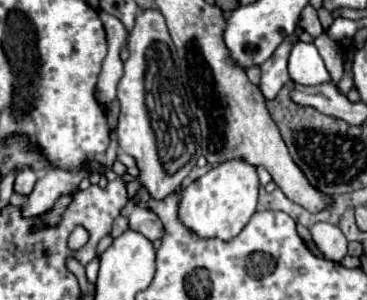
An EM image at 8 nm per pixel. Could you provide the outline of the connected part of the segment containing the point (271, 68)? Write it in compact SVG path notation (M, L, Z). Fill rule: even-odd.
M296 28L294 34L290 34L276 48L276 52L262 64L260 90L262 90L262 94L264 94L266 100L276 98L276 94L280 92L280 88L290 82L290 76L288 76L288 56L290 56L292 46L300 40L300 34L302 34L302 28Z

